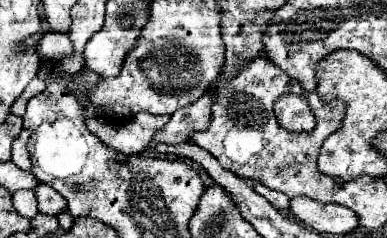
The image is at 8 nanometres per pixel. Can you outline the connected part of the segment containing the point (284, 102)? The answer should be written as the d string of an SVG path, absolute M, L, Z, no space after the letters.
M288 94L288 96L278 98L274 104L274 112L276 112L280 126L284 126L292 132L312 130L312 126L314 126L314 116L310 112L310 106L300 96Z

